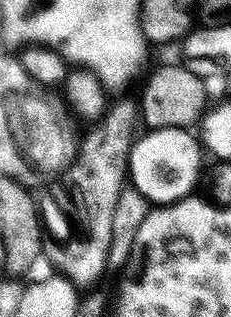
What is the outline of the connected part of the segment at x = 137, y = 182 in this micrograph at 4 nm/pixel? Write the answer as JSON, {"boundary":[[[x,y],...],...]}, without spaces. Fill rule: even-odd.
{"boundary":[[[150,129],[134,140],[129,152],[128,180],[146,202],[154,206],[170,205],[172,201],[184,201],[194,192],[197,176],[201,173],[203,146],[189,129]]]}

